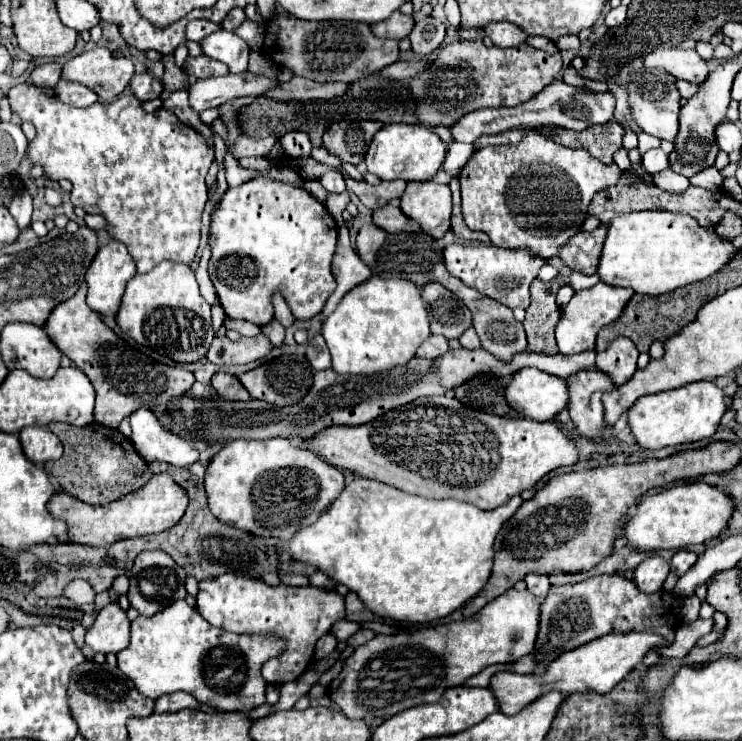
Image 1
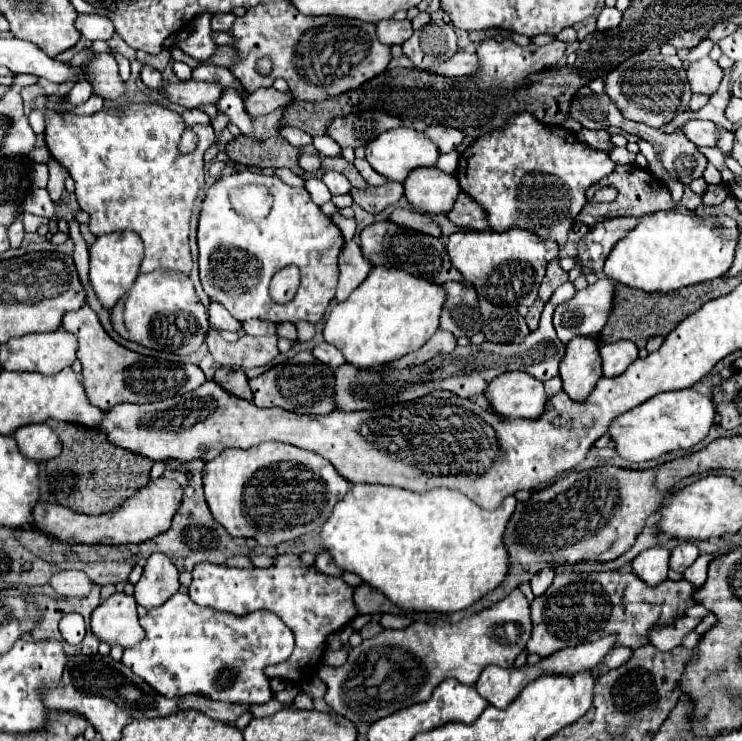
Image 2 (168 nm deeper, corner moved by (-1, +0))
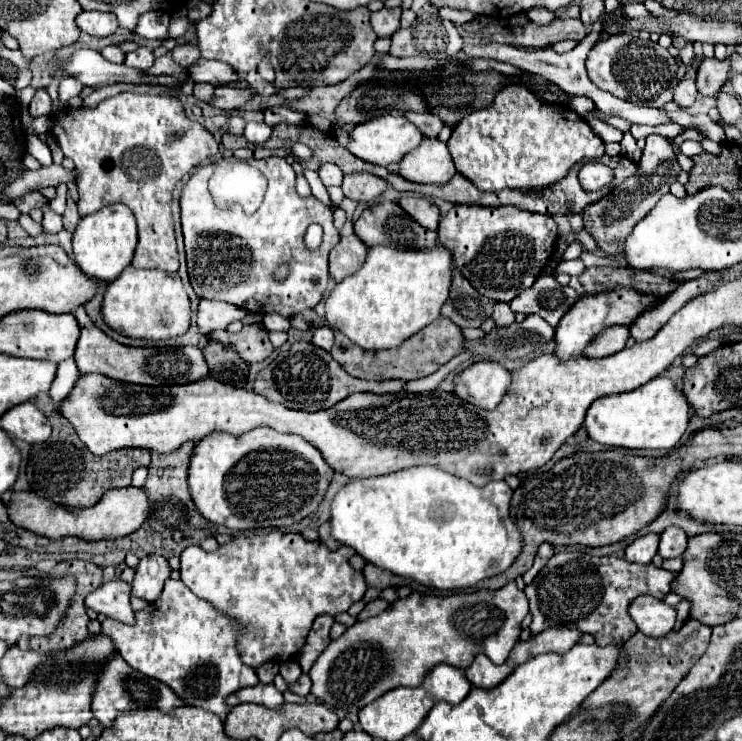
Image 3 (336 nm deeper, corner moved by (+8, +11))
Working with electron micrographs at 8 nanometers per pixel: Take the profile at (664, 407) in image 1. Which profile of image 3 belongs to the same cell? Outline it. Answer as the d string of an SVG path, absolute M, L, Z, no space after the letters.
M656 376L632 392L602 396L600 400L592 402L582 426L588 438L592 438L598 444L628 450L670 450L680 442L682 434L688 428L688 420L690 404L686 402L682 390L678 390L672 384L672 380Z

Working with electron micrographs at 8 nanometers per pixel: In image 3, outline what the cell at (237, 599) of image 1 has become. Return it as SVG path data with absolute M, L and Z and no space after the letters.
M272 530L258 536L236 536L228 544L218 546L214 552L206 552L200 546L188 546L180 556L180 574L182 582L198 598L208 600L218 612L236 620L244 628L244 634L238 638L240 660L256 668L264 662L284 662L294 658L296 652L304 646L316 616L336 616L340 612L346 612L364 596L364 574L362 570L354 570L350 566L350 558L354 554L354 548L348 546L340 546L336 552L332 552L320 540L310 542L298 532L284 534Z

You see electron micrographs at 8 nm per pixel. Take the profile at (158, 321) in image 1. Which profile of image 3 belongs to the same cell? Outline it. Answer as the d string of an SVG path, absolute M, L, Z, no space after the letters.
M134 266L124 268L124 272L106 286L102 302L104 322L122 336L164 340L182 336L190 326L190 300L176 274L164 270L138 270Z

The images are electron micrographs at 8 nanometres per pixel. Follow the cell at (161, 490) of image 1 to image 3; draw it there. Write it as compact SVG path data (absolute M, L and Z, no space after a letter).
M118 488L108 490L98 504L90 508L64 508L46 498L36 496L34 492L12 492L10 502L6 504L8 518L30 532L36 532L46 538L66 538L78 536L84 540L104 540L104 538L118 538L136 532L144 520L148 518L148 498L146 492L140 488Z

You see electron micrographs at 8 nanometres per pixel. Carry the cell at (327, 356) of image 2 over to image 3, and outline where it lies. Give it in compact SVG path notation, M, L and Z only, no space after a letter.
M324 326L316 328L314 336L312 336L312 344L316 344L318 348L324 348L324 350L330 350L334 346L334 332Z

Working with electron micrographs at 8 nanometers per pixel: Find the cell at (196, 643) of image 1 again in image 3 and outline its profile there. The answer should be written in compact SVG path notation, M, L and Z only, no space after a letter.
M168 578L160 598L136 612L132 626L106 618L102 634L112 638L116 652L132 668L168 684L186 706L210 710L222 720L228 716L226 698L258 682L254 668L248 668L238 656L232 620L214 610L206 600L194 596L180 580Z

